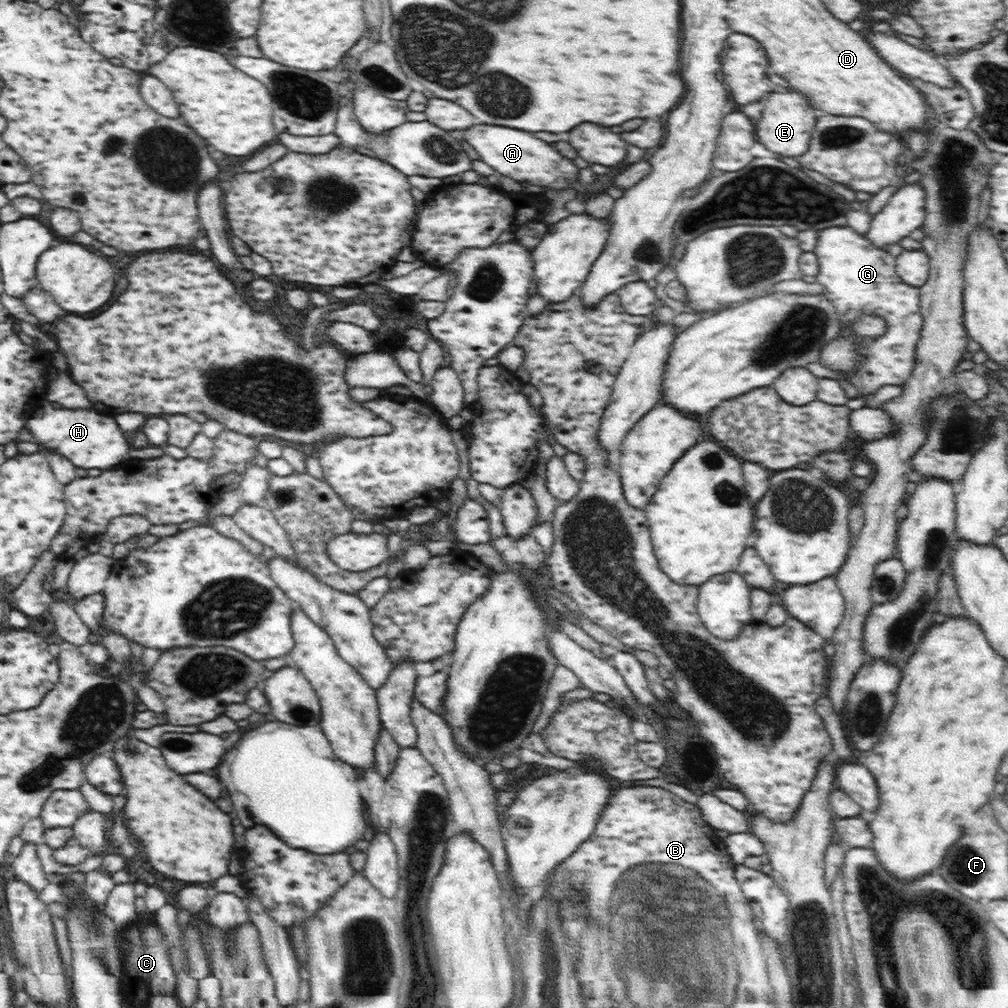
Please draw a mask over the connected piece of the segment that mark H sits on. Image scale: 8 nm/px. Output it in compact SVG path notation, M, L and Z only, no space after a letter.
M44 399L30 412L26 426L40 446L60 452L78 468L96 468L106 471L128 460L128 454L130 454L124 432L118 428L116 420L110 416L96 414L94 410L70 410L70 408L58 410L58 408L52 408Z

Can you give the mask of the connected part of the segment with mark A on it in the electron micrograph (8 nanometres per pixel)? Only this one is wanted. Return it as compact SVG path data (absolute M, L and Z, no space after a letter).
M478 124L464 130L464 138L480 154L480 160L496 168L502 176L510 176L512 180L518 182L528 182L526 185L534 184L552 190L566 190L566 188L576 188L577 192L581 190L578 186L578 166L572 160L564 158L558 150L554 150L550 143L538 140L534 134L520 132L514 128L496 128Z

